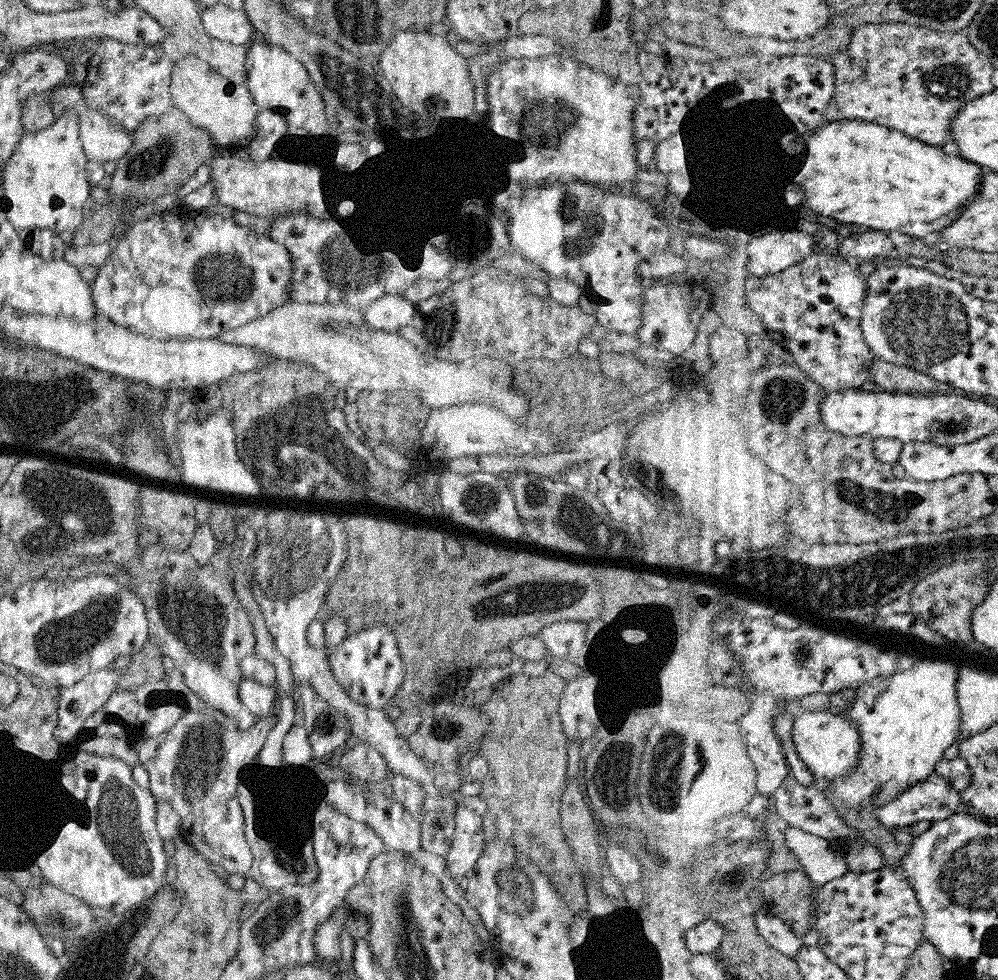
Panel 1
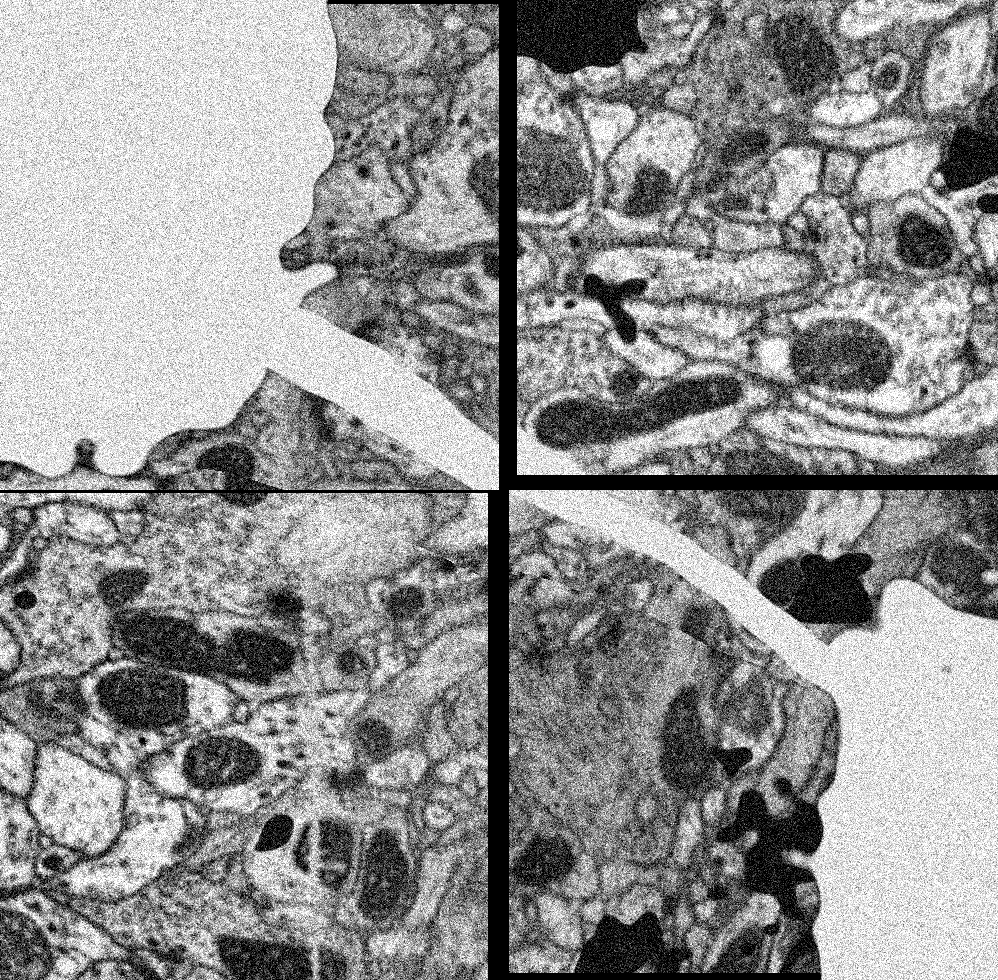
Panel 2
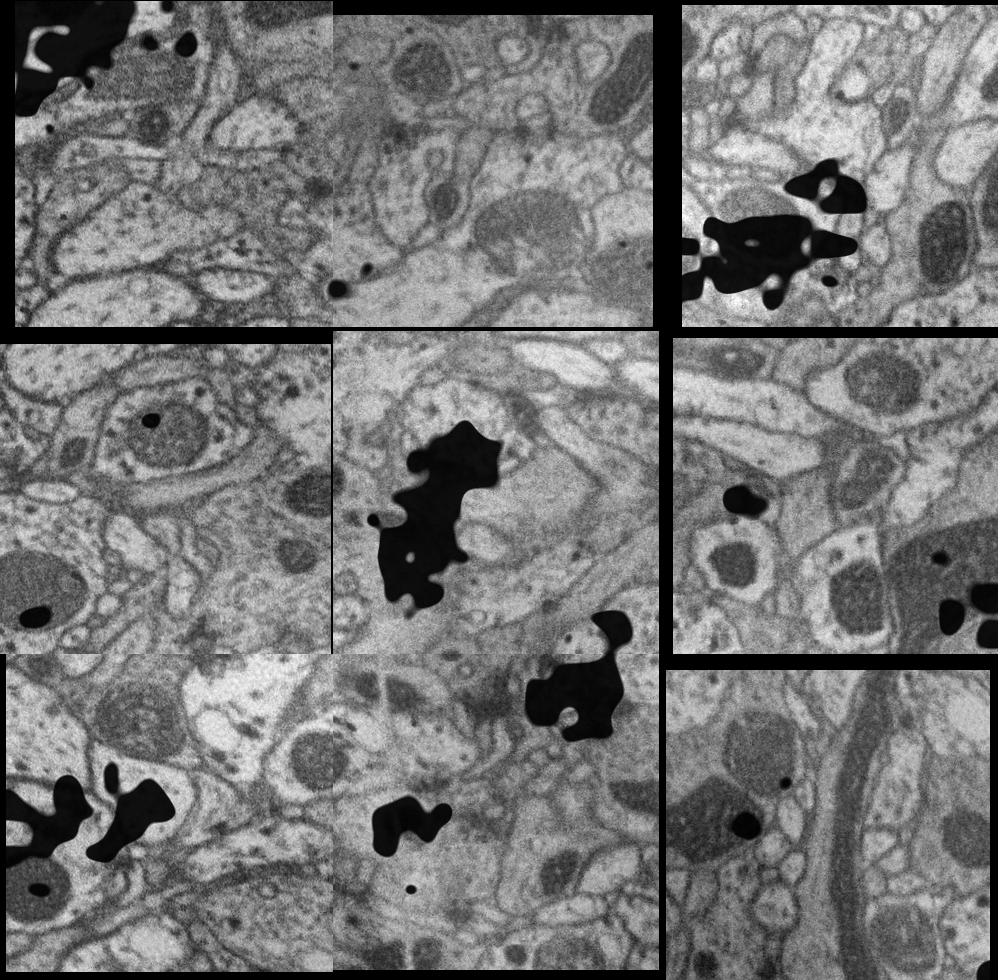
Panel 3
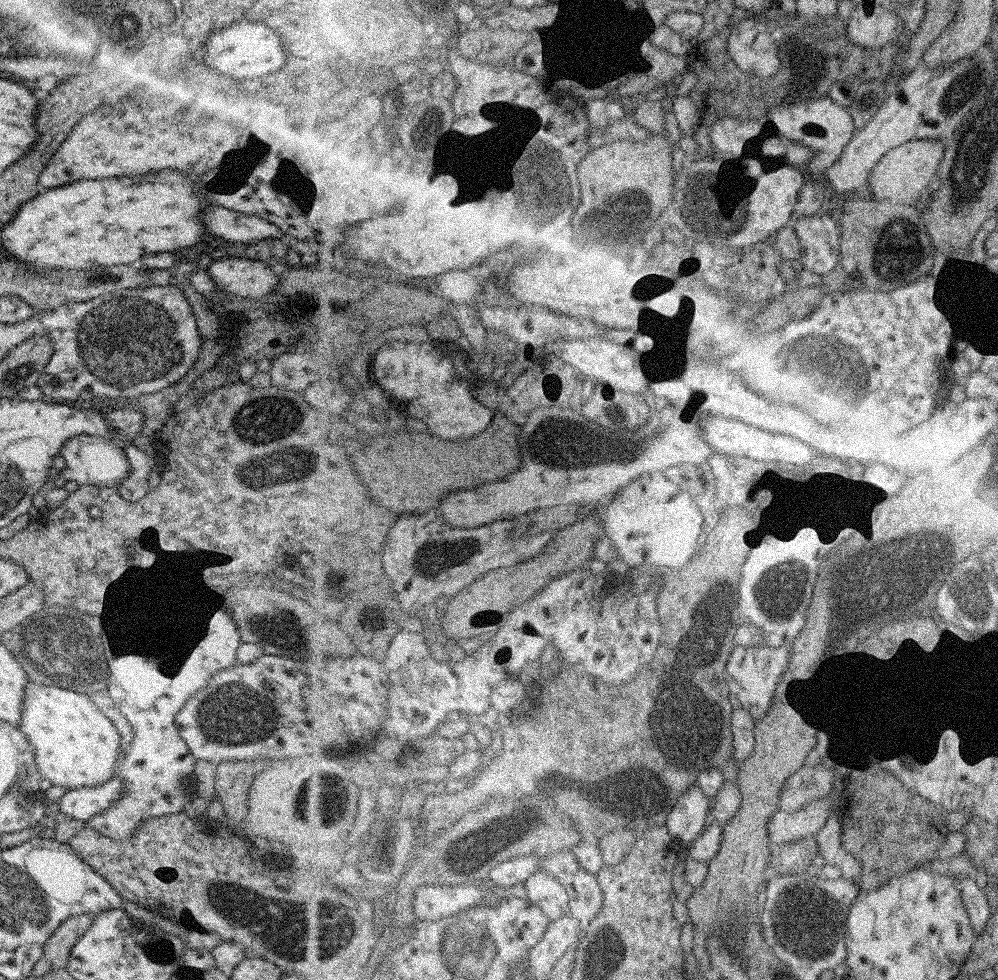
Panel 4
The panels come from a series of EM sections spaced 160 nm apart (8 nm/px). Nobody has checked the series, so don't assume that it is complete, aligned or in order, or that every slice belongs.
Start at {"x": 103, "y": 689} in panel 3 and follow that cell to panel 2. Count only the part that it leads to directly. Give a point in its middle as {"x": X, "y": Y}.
{"x": 45, "y": 707}

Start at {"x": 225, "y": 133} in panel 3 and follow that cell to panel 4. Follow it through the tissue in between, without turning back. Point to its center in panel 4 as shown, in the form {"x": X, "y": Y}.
{"x": 246, "y": 49}

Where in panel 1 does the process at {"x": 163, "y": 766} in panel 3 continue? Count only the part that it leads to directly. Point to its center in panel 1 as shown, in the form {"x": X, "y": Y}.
{"x": 905, "y": 725}

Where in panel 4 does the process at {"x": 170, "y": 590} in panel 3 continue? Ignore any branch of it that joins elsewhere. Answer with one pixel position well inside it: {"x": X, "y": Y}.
{"x": 135, "y": 486}

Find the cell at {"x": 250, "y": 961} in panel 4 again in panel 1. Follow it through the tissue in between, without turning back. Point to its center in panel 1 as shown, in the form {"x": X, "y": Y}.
{"x": 705, "y": 938}

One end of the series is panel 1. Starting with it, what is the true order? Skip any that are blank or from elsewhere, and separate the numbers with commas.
1, 2, 4, 3

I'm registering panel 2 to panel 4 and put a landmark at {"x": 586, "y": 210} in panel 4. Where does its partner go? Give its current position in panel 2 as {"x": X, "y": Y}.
{"x": 605, "y": 199}

